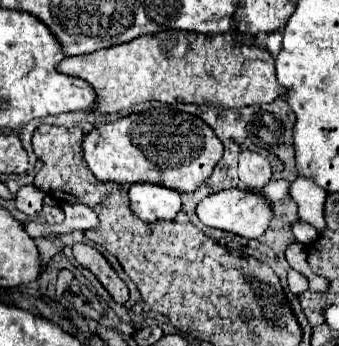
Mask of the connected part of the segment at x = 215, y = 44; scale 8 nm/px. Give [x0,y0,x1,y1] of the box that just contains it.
[57,30,285,114]

